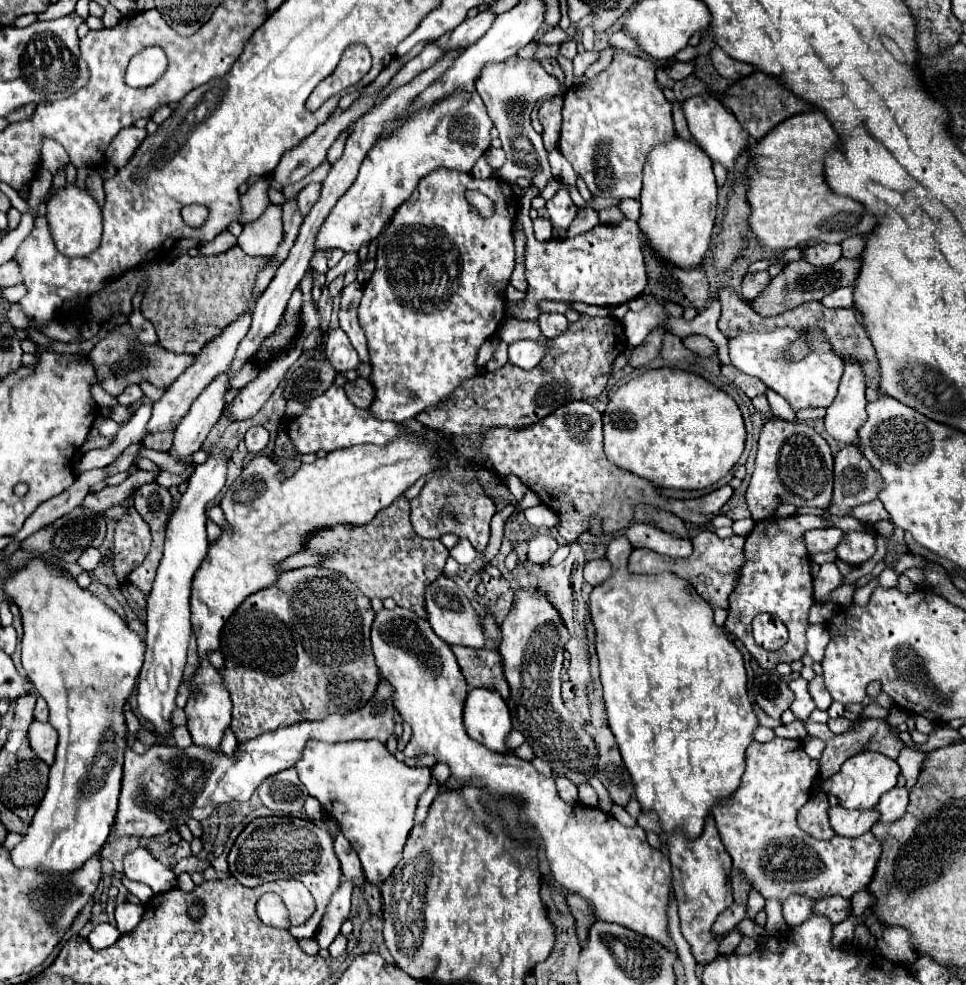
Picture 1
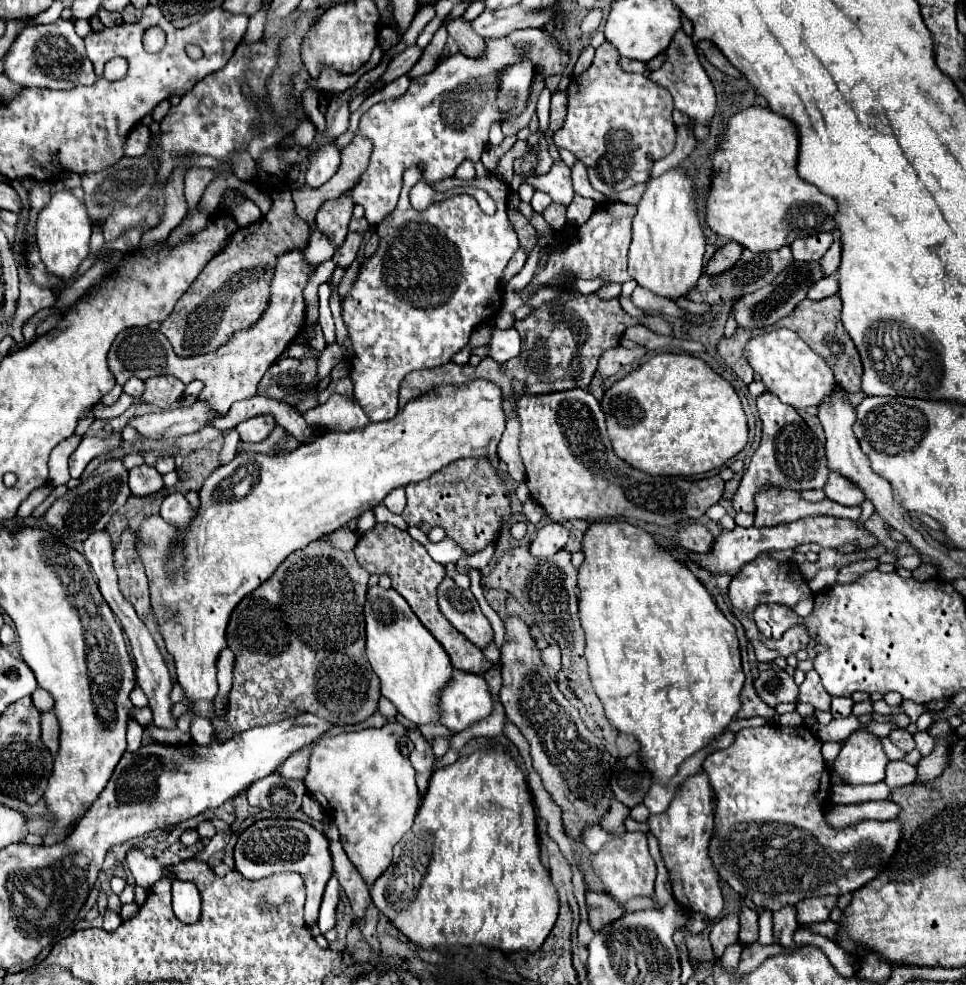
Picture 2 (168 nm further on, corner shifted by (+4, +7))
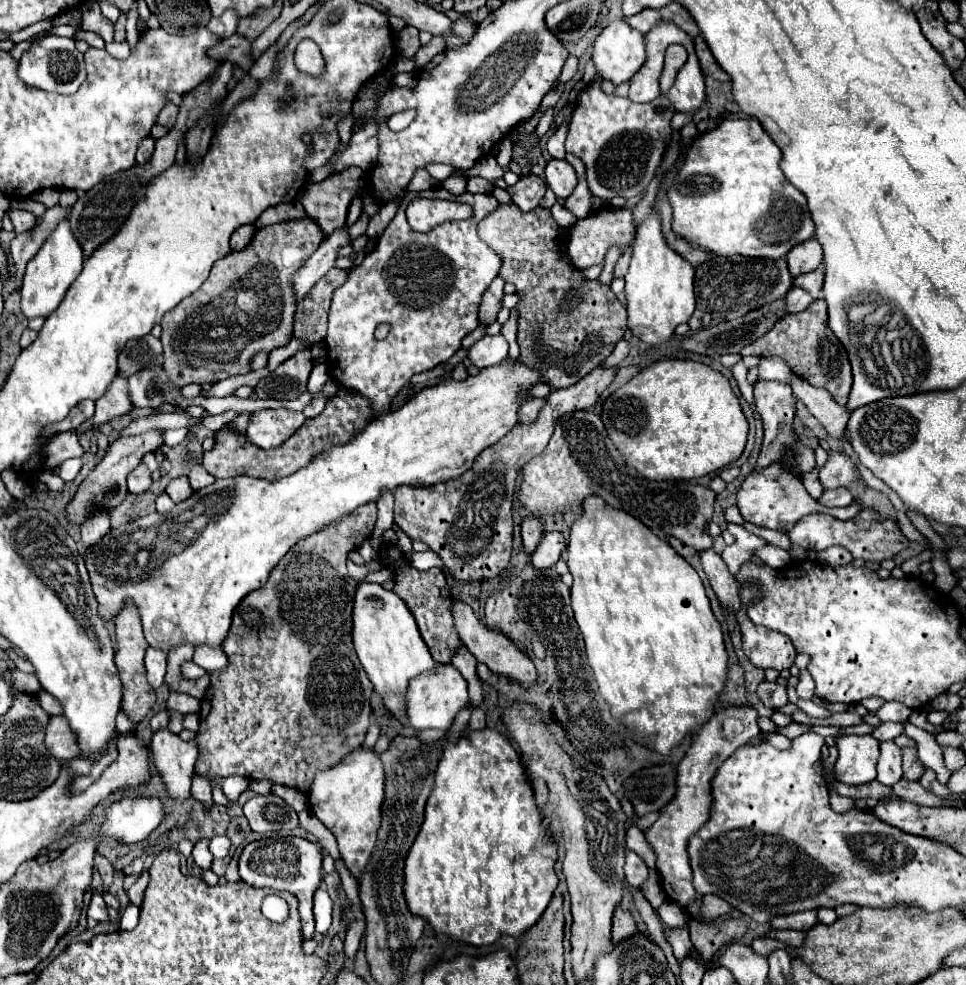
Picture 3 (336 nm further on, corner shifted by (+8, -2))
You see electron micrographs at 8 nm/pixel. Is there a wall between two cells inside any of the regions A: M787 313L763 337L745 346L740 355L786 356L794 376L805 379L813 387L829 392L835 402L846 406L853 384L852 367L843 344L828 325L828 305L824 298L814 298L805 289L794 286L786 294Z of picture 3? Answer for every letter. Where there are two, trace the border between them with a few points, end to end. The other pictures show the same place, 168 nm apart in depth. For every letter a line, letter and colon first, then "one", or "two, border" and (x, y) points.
A: two, border (816, 298), (804, 310), (788, 314)

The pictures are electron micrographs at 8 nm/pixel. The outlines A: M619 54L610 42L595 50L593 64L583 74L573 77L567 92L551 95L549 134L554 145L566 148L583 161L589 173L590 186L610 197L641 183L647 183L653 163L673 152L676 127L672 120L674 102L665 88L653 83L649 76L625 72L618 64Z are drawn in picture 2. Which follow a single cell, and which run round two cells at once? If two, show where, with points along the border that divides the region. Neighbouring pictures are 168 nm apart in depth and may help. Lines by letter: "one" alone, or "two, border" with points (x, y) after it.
A: two, border (567, 92), (566, 114), (563, 118), (563, 123), (553, 134)

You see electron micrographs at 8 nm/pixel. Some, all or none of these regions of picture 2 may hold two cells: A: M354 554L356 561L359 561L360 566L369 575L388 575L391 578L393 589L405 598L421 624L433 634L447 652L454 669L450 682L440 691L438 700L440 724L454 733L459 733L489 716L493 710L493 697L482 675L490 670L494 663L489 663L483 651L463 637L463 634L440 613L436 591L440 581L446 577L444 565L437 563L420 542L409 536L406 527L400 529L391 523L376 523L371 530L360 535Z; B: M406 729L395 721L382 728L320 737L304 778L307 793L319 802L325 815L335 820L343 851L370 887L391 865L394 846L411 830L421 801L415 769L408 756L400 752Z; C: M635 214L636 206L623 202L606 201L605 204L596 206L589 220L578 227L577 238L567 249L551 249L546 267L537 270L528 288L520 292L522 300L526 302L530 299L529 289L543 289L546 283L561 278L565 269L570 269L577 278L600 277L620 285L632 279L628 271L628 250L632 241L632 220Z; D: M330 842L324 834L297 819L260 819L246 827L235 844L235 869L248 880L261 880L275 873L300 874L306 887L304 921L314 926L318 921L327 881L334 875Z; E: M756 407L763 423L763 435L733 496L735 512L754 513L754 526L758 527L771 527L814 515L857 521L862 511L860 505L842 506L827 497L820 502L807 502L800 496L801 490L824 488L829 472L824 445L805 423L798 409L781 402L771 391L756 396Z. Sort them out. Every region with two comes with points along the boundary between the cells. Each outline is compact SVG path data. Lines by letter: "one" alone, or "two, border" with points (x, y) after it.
A: two, border (454, 669), (462, 669), (465, 672), (481, 675)
B: one
C: one
D: one
E: two, border (799, 491), (767, 484), (754, 494), (754, 512)

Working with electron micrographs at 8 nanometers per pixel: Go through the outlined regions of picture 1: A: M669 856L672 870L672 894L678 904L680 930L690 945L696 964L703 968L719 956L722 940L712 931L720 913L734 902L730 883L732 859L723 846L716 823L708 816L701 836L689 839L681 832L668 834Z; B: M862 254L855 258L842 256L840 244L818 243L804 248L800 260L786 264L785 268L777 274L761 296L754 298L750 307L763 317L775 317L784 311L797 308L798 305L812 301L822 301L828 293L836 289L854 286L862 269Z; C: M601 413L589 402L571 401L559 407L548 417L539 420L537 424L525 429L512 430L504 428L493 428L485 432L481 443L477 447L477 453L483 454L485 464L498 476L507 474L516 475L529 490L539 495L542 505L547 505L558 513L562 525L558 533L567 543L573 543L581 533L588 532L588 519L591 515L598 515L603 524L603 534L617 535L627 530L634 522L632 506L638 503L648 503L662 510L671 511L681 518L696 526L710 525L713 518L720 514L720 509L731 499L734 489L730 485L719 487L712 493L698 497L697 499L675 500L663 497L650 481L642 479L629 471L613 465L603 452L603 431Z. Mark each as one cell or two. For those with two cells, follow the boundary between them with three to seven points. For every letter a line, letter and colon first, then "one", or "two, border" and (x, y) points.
A: one
B: two, border (841, 255), (835, 262), (823, 266), (815, 266), (801, 259)
C: one

